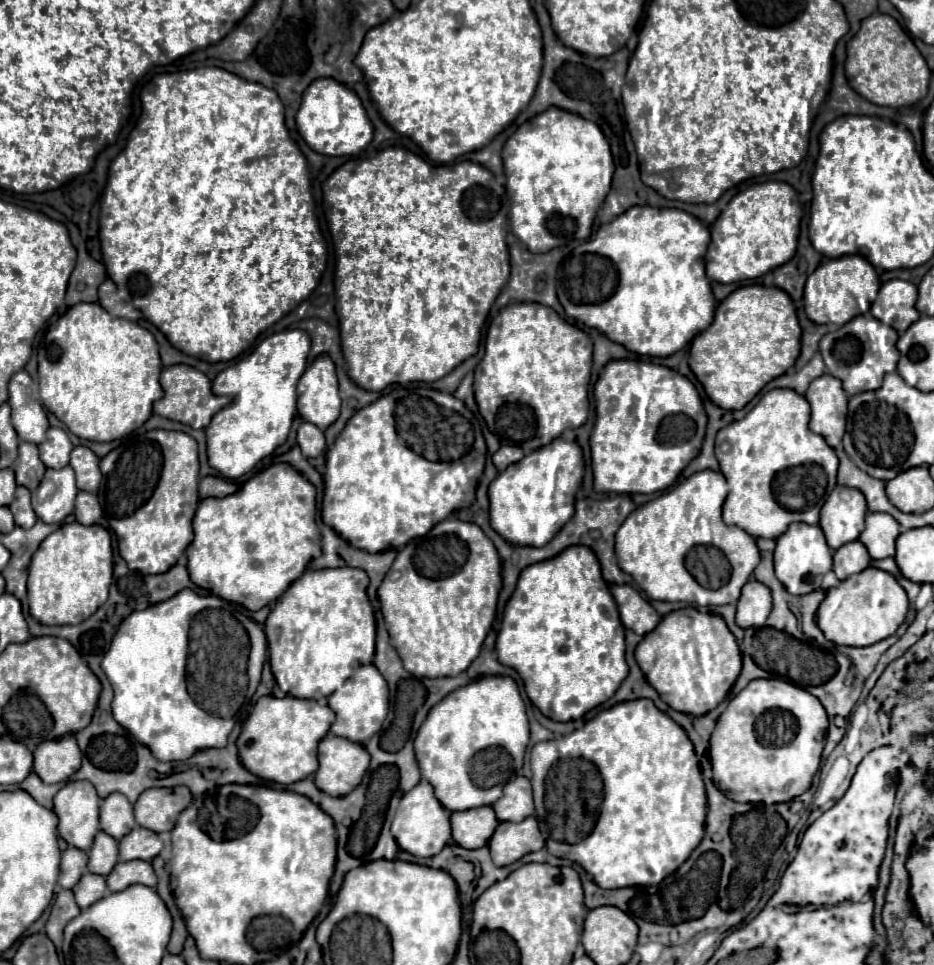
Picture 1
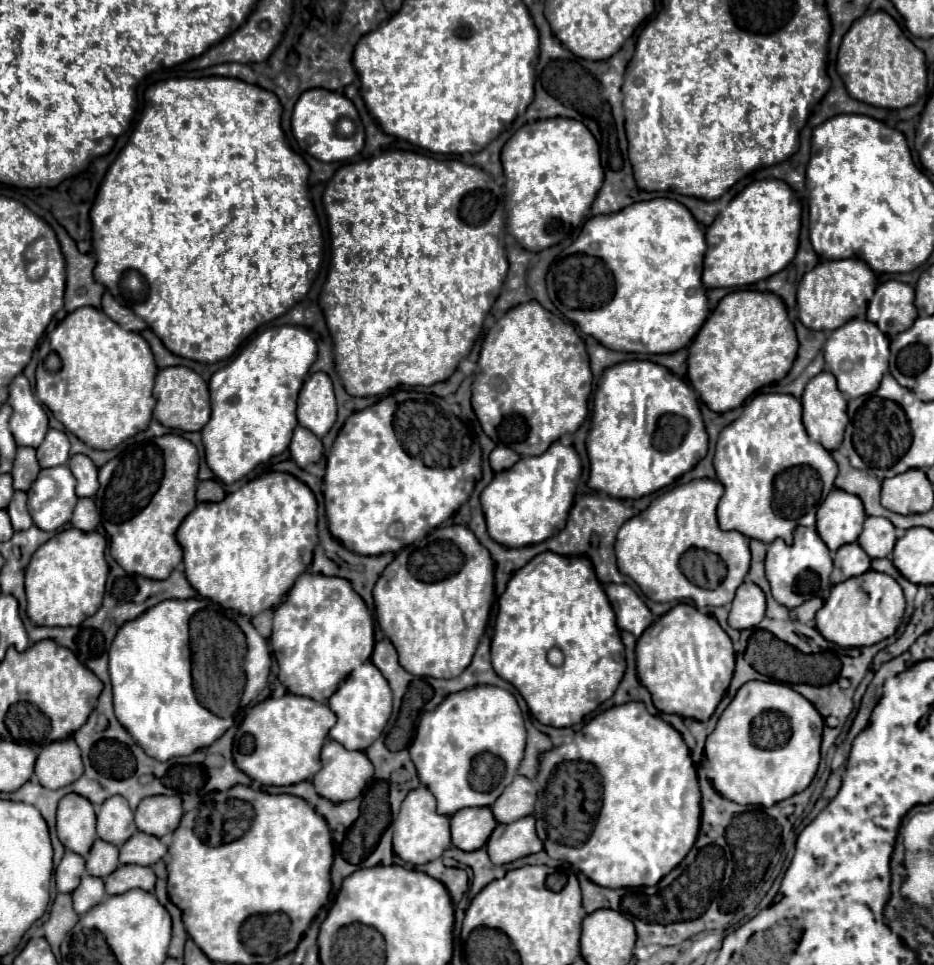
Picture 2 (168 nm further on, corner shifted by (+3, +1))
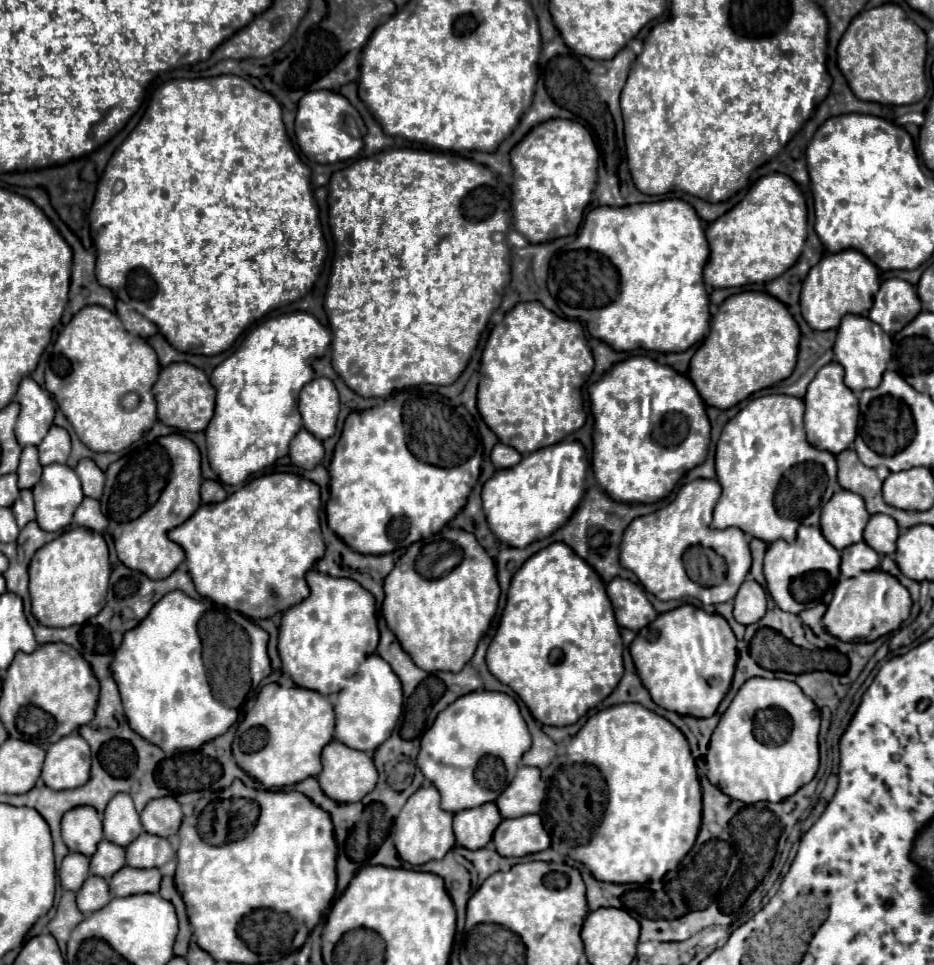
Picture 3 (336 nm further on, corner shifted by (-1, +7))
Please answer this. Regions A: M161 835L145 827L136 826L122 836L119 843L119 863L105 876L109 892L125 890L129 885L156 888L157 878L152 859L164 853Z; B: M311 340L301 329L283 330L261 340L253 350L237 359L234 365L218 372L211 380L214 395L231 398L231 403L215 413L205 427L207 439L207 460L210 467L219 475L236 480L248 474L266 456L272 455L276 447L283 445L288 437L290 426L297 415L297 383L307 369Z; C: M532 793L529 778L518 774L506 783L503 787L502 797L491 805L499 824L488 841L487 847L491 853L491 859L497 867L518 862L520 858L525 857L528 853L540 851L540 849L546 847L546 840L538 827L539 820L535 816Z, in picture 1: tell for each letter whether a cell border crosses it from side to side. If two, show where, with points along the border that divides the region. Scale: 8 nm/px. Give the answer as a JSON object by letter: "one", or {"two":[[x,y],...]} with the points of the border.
{"A":{"two":[[119,861],[140,858],[150,862]]},"B":"one","C":{"two":[[534,816],[531,815],[515,822],[499,822]]}}

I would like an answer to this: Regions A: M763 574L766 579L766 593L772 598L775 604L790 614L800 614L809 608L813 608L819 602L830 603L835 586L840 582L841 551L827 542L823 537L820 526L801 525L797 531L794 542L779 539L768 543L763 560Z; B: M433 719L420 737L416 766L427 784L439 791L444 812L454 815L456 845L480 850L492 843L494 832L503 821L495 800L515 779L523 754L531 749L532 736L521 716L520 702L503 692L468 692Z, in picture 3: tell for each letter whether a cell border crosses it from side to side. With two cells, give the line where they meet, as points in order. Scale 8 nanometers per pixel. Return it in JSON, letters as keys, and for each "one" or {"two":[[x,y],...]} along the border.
{"A":"one","B":{"two":[[493,802],[482,803],[476,807],[459,810],[453,814]]}}

